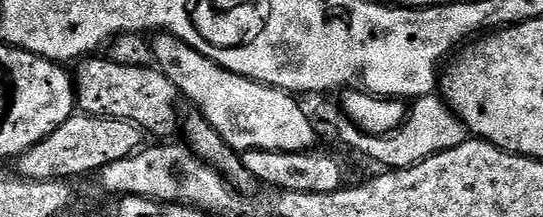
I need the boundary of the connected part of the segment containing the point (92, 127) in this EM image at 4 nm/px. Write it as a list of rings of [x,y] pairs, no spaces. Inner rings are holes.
[[[75,114],[69,116],[48,138],[36,142],[27,152],[23,152],[17,157],[16,168],[17,175],[23,176],[25,180],[64,180],[69,181],[70,176],[86,176],[89,172],[98,174],[104,166],[112,162],[120,162],[124,158],[133,156],[135,152],[143,147],[144,133],[142,129],[136,127],[132,122],[127,120],[113,120],[103,116],[88,116],[85,114]]]

